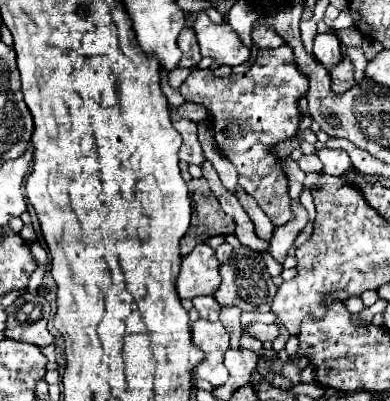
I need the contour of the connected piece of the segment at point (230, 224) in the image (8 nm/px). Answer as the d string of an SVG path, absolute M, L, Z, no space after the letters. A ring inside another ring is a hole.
M192 178L188 182L188 190L190 190L190 200L194 202L194 218L192 218L192 230L182 238L182 256L190 254L192 248L200 242L204 242L210 236L216 234L232 234L236 230L236 222L234 218L230 218L218 198L210 192L210 186L204 178ZM192 232L196 232L198 236L192 236Z

